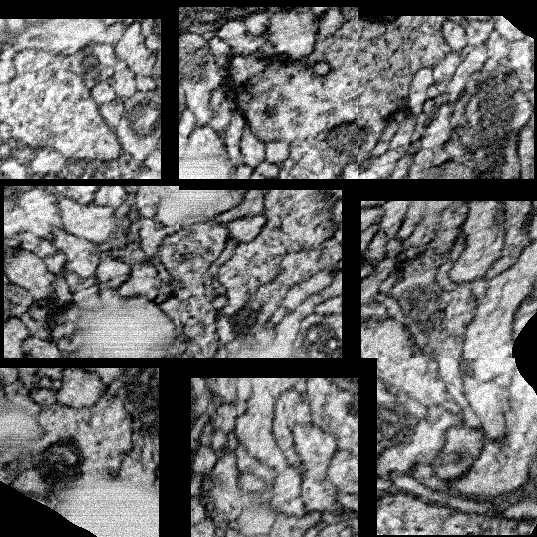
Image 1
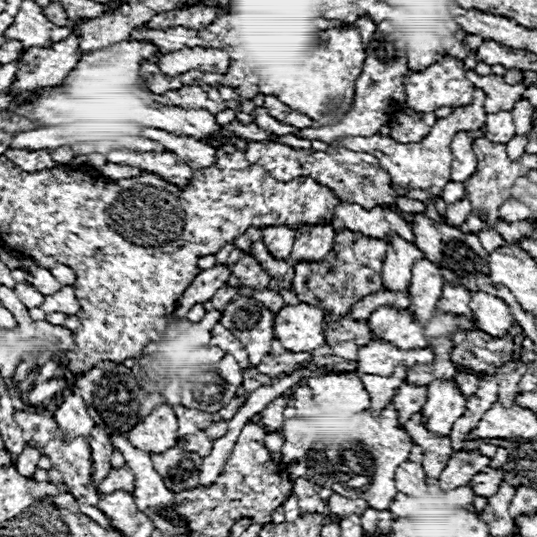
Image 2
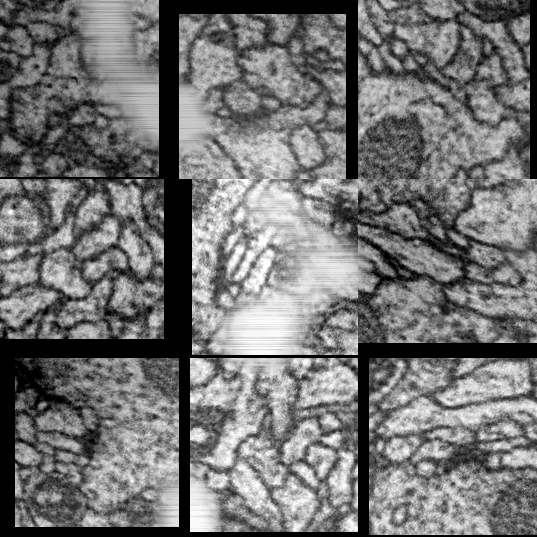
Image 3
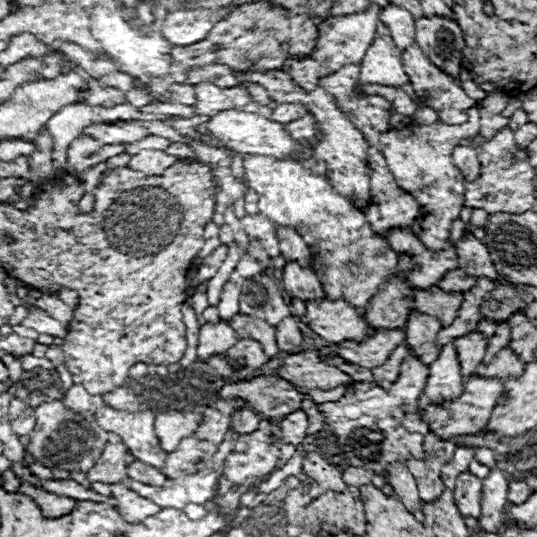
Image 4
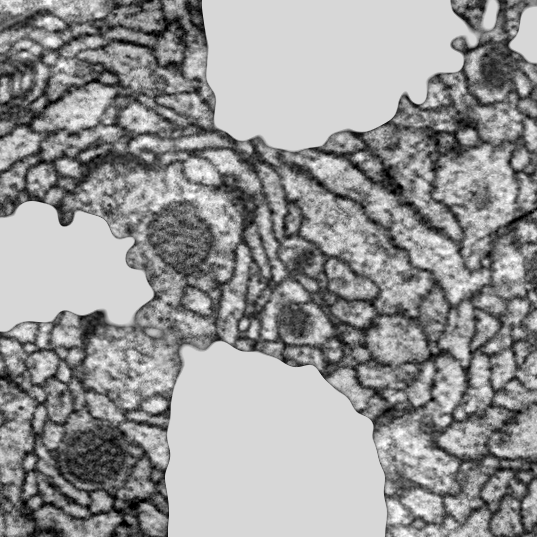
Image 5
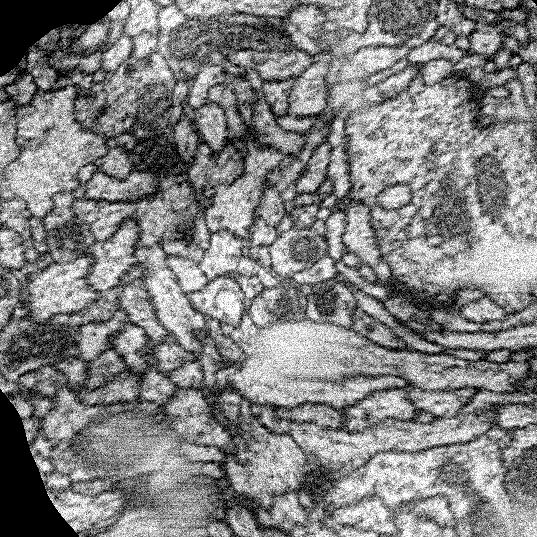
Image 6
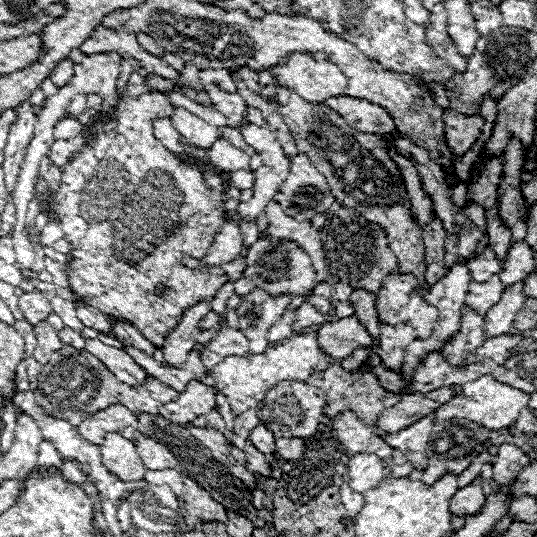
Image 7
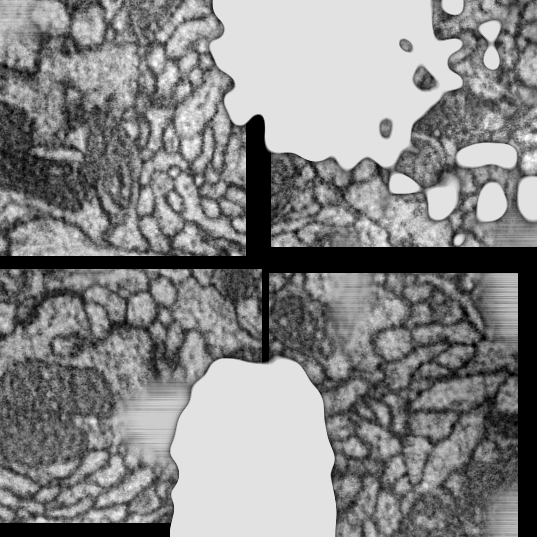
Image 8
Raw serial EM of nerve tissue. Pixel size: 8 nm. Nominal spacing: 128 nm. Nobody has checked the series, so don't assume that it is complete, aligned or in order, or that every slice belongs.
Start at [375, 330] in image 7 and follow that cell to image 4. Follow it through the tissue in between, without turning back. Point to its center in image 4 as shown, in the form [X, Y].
[304, 284]

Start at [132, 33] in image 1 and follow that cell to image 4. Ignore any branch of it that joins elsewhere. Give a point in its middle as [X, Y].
[170, 427]

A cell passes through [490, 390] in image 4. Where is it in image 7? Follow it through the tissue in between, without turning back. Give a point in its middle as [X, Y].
[411, 408]

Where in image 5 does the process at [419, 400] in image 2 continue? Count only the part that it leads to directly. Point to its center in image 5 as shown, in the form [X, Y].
[459, 331]

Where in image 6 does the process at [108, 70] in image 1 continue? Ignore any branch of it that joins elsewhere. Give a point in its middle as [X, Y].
[269, 64]

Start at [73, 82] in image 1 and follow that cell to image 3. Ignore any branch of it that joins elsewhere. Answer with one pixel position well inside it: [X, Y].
[68, 85]

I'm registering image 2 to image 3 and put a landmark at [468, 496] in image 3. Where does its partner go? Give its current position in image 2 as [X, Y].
[70, 189]

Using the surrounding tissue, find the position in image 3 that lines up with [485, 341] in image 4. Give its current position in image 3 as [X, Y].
[119, 322]

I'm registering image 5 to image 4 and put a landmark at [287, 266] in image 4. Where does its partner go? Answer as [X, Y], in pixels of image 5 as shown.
[328, 294]

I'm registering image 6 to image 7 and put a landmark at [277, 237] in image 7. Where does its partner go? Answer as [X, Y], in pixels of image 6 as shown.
[326, 270]

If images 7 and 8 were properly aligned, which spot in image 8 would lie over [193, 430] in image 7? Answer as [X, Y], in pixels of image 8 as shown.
[489, 242]

